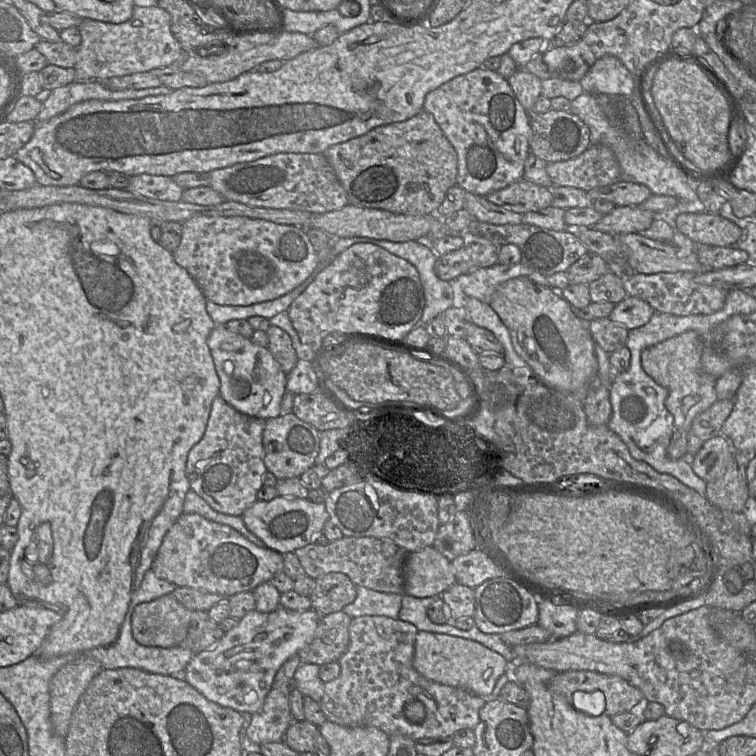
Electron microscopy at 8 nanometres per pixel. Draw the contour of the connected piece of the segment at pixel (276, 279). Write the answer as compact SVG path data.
M194 216L182 223L182 236L179 246L172 252L175 262L183 267L196 281L204 296L219 305L249 306L279 298L302 284L319 264L316 250L307 236L305 229L294 225L277 224L264 219L253 219L245 216Z

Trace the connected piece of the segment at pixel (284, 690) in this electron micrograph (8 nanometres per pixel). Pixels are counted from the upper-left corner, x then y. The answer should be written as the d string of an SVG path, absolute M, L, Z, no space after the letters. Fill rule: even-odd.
M292 657L278 670L261 710L251 715L244 734L253 745L282 742L286 730L294 722L289 710L294 670Z

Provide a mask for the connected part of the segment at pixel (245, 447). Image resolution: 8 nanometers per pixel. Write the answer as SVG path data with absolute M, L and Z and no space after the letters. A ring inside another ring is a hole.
M220 395L213 400L205 433L188 453L186 472L191 489L215 511L227 515L242 516L244 511L258 500L257 492L264 485L263 475L268 471L263 461L262 433L264 427L265 420L240 413ZM205 459L209 459L209 461L203 471L201 471L201 469L197 468L197 463Z

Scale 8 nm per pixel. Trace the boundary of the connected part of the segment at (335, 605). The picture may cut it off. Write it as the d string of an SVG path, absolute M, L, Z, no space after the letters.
M330 572L315 579L314 589L309 596L312 609L321 617L342 611L356 598L356 585L340 572Z

